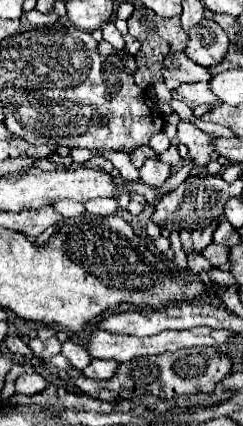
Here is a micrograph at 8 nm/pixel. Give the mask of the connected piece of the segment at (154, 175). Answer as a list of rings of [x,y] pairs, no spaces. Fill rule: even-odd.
[[[149,158],[141,168],[139,168],[139,176],[141,176],[141,182],[147,184],[147,186],[153,186],[153,188],[159,188],[163,186],[163,182],[169,178],[171,174],[171,166],[157,160],[157,158]]]

